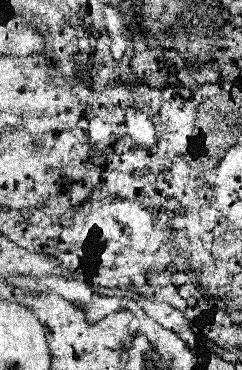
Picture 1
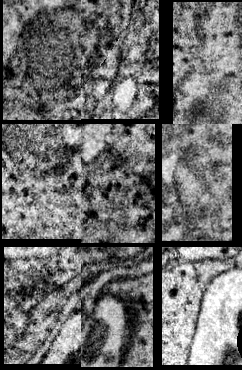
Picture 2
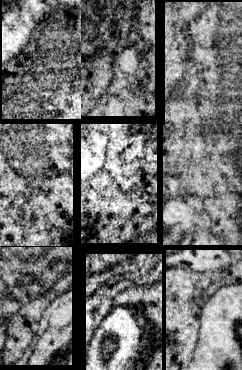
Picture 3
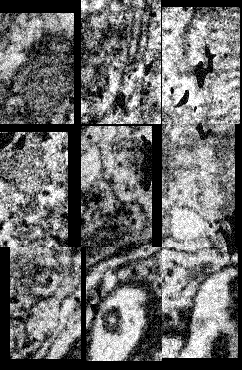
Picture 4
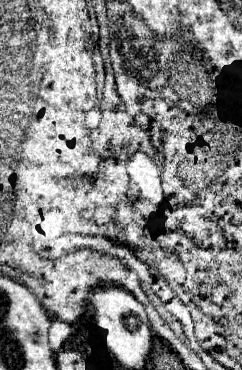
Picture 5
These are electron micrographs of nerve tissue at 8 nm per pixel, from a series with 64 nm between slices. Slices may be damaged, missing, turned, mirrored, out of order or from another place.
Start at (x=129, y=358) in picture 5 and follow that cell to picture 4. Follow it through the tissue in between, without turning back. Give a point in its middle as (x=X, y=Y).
(x=121, y=319)

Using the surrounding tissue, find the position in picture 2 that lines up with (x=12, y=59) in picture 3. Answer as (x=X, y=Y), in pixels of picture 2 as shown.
(x=7, y=70)

